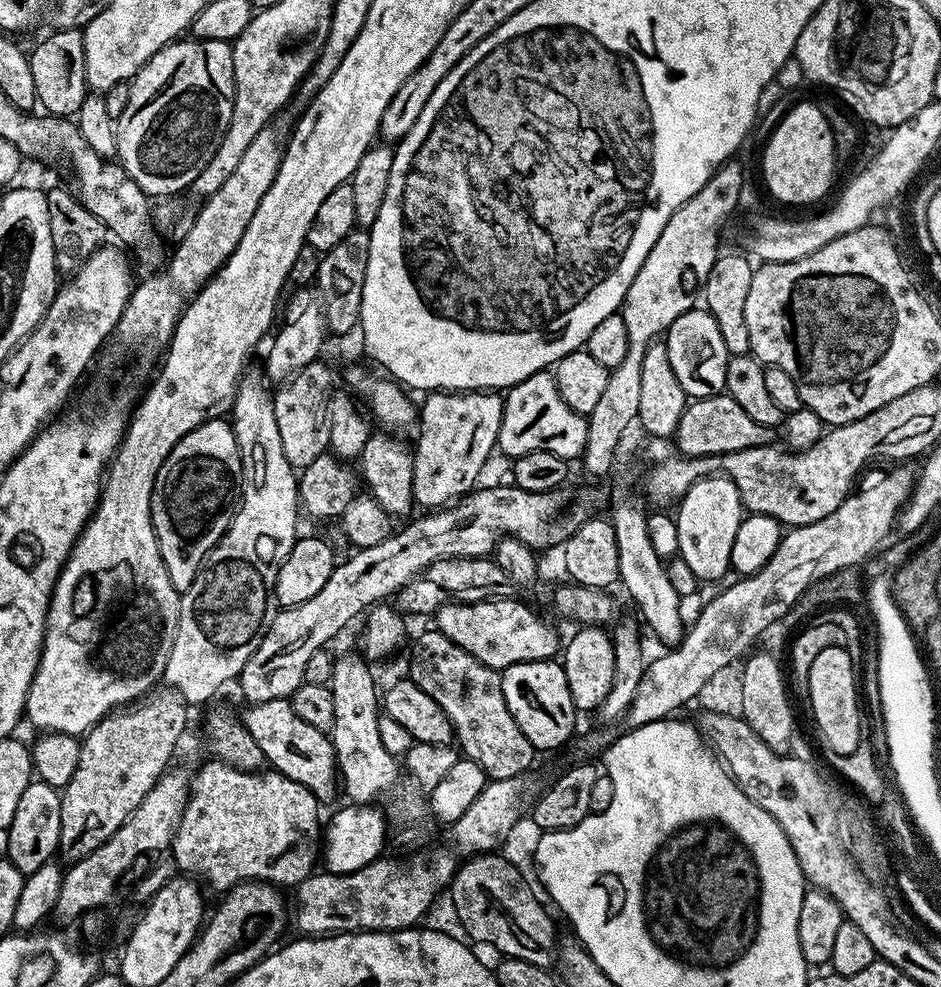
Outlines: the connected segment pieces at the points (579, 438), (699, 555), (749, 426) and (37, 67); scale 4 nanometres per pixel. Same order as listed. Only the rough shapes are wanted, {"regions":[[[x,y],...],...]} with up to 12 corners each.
{"regions":[[[536,372],[507,389],[496,443],[508,458],[584,455],[588,422]],[[729,476],[678,501],[679,559],[700,582],[732,568],[742,519]],[[732,396],[685,403],[681,456],[721,456],[771,445]],[[83,31],[31,49],[39,107],[75,117],[90,95]]]}

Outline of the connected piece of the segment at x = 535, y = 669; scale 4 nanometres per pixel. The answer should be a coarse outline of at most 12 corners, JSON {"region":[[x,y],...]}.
{"region":[[563,663],[512,664],[506,706],[533,748],[573,739]]}

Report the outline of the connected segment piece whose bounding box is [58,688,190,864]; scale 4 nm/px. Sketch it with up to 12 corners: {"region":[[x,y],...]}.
{"region":[[171,688],[105,716],[60,792],[58,856],[94,854],[175,757]]}

